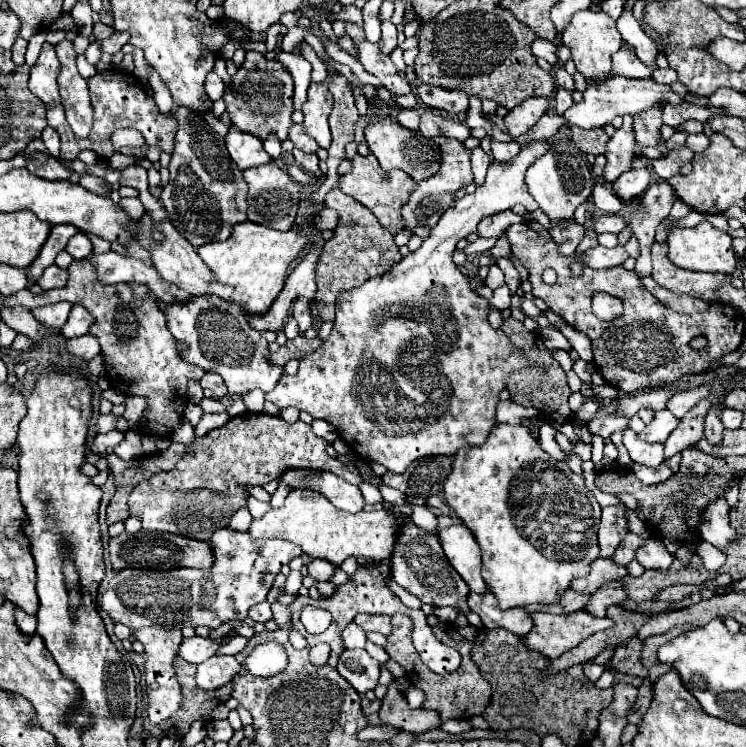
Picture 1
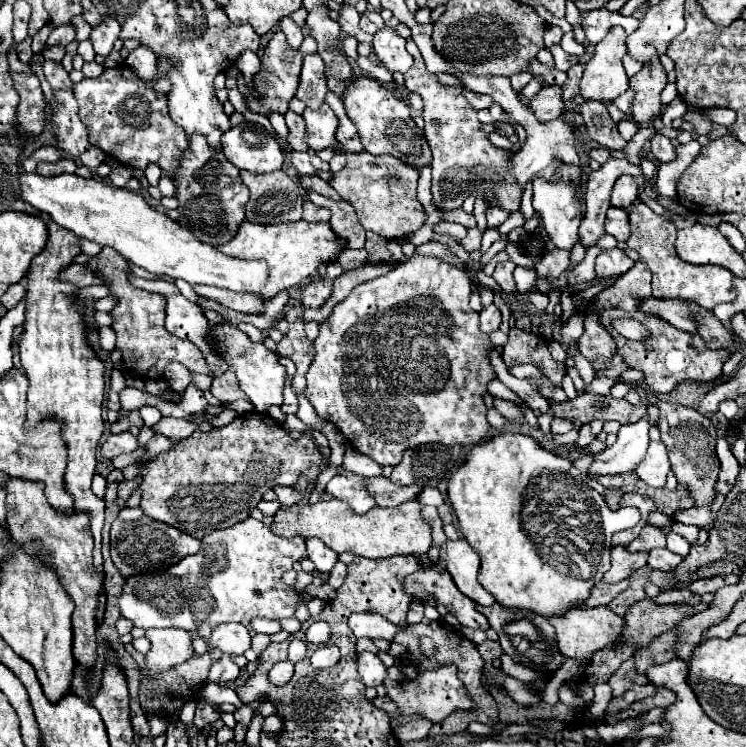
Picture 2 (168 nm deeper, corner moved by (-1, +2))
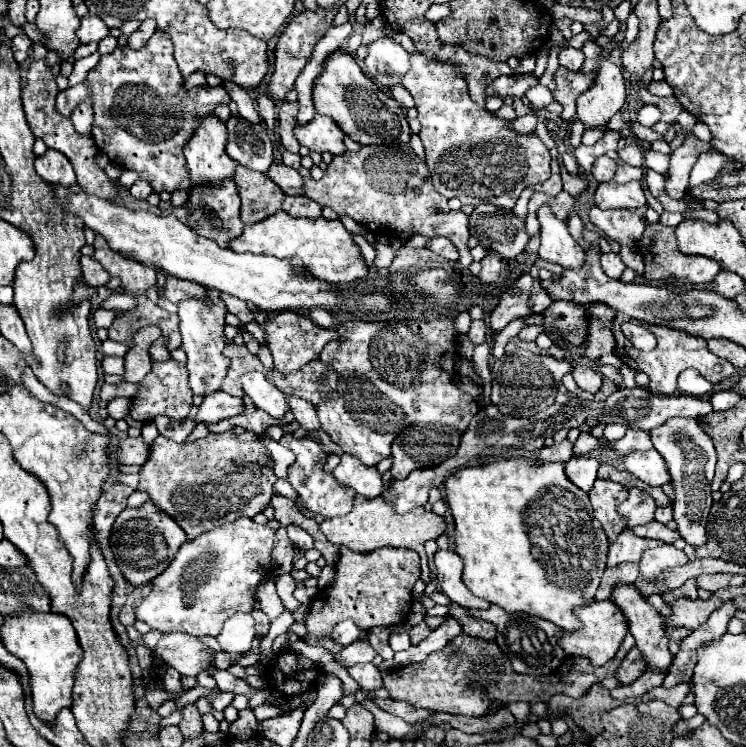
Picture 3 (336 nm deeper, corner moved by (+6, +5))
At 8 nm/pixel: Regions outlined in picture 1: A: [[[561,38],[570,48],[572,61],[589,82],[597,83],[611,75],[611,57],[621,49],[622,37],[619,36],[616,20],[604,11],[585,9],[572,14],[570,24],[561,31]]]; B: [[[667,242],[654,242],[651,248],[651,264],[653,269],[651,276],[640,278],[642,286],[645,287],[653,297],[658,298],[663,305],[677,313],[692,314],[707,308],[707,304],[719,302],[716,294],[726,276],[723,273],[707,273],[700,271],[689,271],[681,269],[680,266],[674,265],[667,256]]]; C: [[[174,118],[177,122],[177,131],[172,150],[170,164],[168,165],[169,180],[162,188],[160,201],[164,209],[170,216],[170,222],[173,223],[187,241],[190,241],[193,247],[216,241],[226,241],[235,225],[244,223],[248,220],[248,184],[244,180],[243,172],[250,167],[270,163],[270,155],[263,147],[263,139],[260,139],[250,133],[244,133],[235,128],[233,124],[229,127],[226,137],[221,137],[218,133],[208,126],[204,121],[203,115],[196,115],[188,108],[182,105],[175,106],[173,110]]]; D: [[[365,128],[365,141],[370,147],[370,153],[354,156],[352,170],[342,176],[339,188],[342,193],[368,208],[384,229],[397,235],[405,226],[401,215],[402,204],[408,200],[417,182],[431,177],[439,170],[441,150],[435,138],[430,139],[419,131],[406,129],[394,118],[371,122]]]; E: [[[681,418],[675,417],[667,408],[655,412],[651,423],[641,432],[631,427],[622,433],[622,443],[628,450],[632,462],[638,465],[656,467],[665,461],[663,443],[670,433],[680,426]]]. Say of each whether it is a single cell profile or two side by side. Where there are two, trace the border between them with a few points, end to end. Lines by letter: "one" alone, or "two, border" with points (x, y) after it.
A: one
B: two, border (651, 276), (657, 284), (670, 291), (700, 297), (707, 303)
C: two, border (225, 137), (224, 144), (227, 153), (231, 161), (242, 172)
D: two, border (370, 152), (385, 170), (403, 170), (416, 182)
E: two, border (639, 432), (638, 435), (643, 440), (660, 442), (662, 444)

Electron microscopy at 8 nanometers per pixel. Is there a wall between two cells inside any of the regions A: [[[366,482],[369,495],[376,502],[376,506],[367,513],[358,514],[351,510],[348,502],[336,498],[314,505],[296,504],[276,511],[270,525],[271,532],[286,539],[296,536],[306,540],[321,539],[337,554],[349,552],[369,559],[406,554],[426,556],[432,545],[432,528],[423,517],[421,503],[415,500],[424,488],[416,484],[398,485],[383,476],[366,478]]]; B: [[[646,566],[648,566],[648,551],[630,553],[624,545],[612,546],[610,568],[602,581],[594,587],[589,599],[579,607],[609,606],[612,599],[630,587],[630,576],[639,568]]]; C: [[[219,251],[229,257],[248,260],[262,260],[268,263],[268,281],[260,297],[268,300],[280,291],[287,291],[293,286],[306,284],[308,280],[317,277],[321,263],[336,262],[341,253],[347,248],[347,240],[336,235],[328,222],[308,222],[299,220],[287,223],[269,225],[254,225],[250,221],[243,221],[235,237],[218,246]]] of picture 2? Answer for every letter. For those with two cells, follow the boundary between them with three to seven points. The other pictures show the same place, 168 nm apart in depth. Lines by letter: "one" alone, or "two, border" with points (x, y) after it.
A: two, border (415, 500), (403, 502), (394, 507), (376, 506)
B: two, border (629, 578), (625, 577), (617, 582), (602, 581)
C: one

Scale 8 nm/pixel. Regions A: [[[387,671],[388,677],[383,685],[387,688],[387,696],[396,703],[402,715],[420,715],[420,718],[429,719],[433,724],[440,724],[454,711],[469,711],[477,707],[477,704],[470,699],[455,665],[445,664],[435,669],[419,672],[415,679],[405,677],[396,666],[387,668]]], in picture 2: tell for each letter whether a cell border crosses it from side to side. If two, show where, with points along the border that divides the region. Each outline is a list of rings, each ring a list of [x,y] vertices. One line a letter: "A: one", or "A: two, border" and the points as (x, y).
A: one

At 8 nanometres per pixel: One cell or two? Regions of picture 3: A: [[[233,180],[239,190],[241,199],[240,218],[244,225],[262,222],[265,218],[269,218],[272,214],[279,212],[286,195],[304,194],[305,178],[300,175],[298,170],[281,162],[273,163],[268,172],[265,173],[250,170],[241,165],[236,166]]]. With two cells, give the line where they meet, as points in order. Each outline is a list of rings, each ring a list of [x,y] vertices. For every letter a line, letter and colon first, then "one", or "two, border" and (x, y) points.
A: two, border (265, 173), (275, 183), (287, 194)

